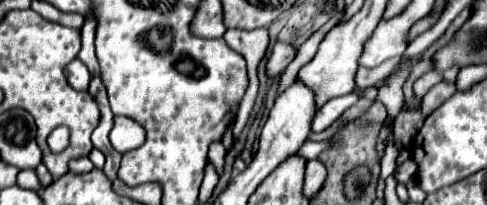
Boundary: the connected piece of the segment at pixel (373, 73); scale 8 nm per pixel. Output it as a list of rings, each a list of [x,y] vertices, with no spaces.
[[[391,57],[391,59],[383,61],[383,63],[377,65],[377,67],[361,67],[361,65],[359,65],[360,67],[356,72],[355,78],[356,85],[360,85],[361,88],[373,87],[377,82],[388,77],[400,60],[401,57],[399,57],[399,59],[397,59],[397,57]]]

